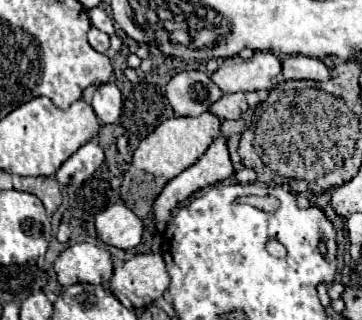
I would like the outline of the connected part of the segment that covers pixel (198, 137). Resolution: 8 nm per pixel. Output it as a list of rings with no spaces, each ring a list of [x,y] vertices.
[[[204,112],[194,118],[176,118],[174,116],[174,118],[164,120],[134,150],[132,164],[130,164],[128,172],[124,174],[124,180],[120,186],[120,196],[122,196],[124,204],[138,218],[144,218],[146,214],[150,214],[152,204],[154,204],[156,196],[162,192],[162,188],[166,186],[166,182],[172,180],[174,176],[178,176],[180,172],[184,172],[186,168],[190,168],[194,162],[198,162],[216,136],[220,136],[220,120],[210,112]]]

